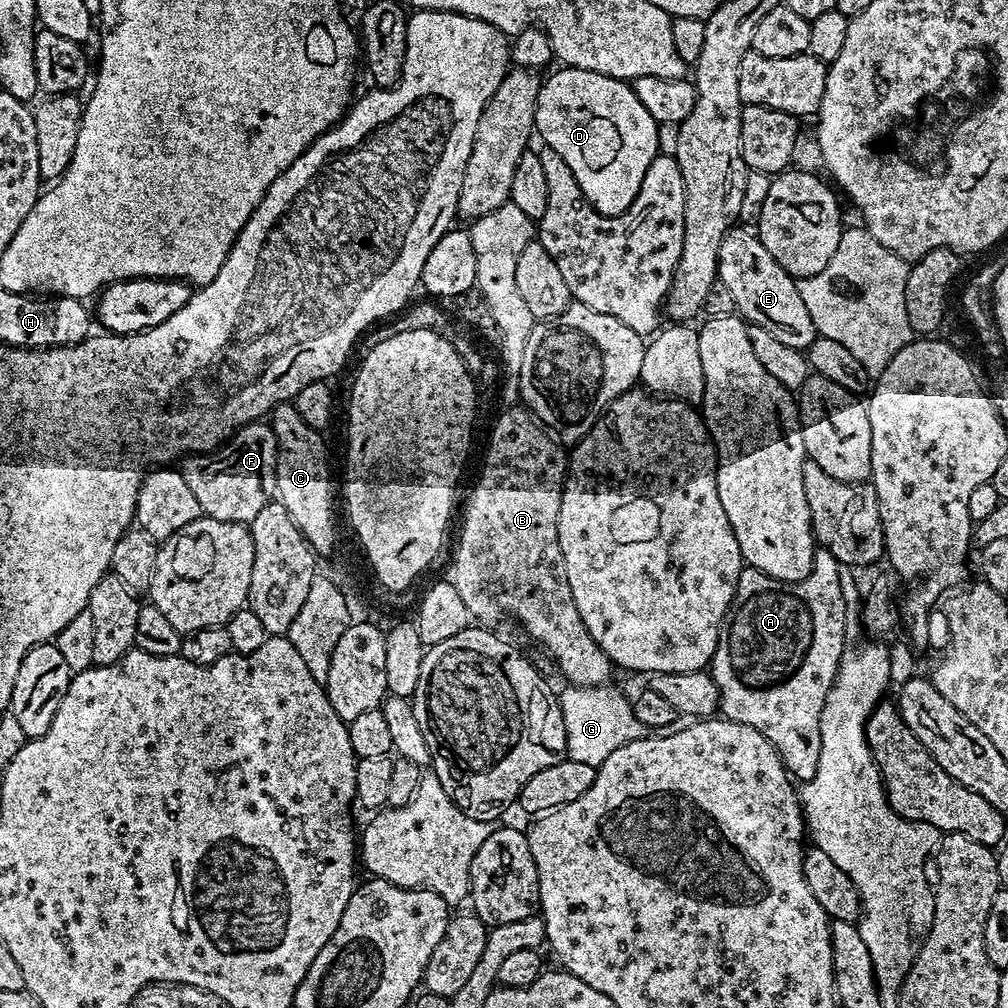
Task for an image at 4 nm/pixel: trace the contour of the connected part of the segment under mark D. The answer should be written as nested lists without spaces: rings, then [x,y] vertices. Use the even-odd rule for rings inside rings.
[[[567,66],[557,67],[552,77],[545,79],[540,85],[538,106],[536,107],[535,131],[544,139],[543,143],[570,166],[570,174],[578,182],[582,194],[588,203],[604,216],[617,216],[627,210],[634,202],[638,190],[642,186],[642,178],[646,178],[646,170],[650,170],[650,162],[661,151],[661,125],[638,102],[638,94],[634,94],[631,83],[616,80],[606,74],[598,74],[594,70],[578,70]]]

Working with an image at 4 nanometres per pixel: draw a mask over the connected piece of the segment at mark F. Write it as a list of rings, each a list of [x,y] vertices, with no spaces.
[[[253,422],[237,428],[219,448],[189,455],[182,471],[203,515],[248,526],[258,510],[276,496],[276,462],[276,435],[271,423]]]

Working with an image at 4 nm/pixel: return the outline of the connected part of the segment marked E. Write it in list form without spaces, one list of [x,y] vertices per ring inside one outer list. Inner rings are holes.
[[[733,226],[726,238],[722,238],[716,271],[719,283],[730,289],[736,303],[736,312],[748,324],[762,326],[762,330],[774,334],[774,338],[779,338],[786,346],[808,349],[818,333],[814,318],[810,318],[810,310],[806,310],[806,302],[802,302],[796,280],[786,270],[782,270],[778,262],[774,262],[774,254],[762,246],[755,231],[747,232],[740,227]]]

